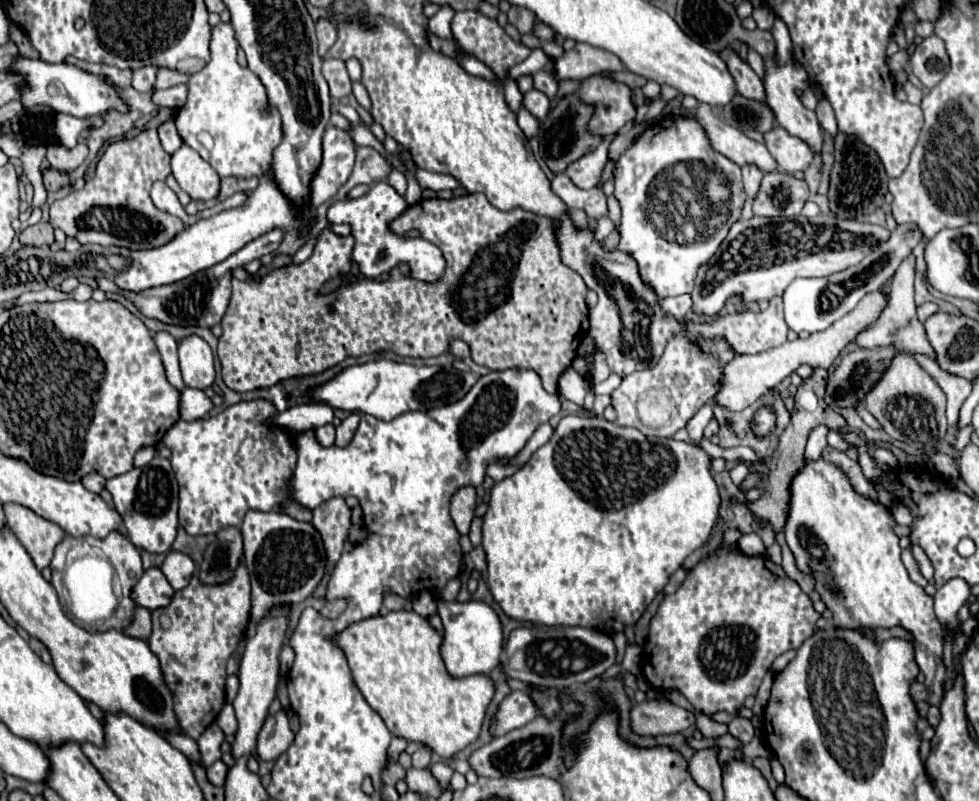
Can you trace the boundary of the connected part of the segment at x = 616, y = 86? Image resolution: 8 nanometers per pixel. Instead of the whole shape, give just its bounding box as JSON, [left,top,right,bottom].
[580,75,636,135]

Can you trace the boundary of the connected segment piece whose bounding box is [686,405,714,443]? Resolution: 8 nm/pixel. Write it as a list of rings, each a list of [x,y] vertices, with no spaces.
[[[704,405],[690,421],[688,421],[688,425],[686,425],[686,429],[688,429],[688,435],[690,435],[690,439],[694,441],[694,443],[700,443],[700,439],[704,437],[702,433],[704,433],[704,427],[708,425],[708,421],[714,417],[714,413],[712,413],[712,405]]]

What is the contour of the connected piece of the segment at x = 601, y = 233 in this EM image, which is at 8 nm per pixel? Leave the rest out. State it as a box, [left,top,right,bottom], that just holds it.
[595,216,614,241]

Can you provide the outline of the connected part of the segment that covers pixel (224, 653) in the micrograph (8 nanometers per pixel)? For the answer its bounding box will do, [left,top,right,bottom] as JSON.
[150,563,250,739]

